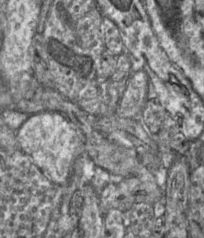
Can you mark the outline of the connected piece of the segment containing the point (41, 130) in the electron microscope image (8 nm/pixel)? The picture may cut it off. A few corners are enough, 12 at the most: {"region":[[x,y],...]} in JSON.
{"region":[[57,111],[30,114],[20,149],[56,187],[85,152],[83,134]]}

